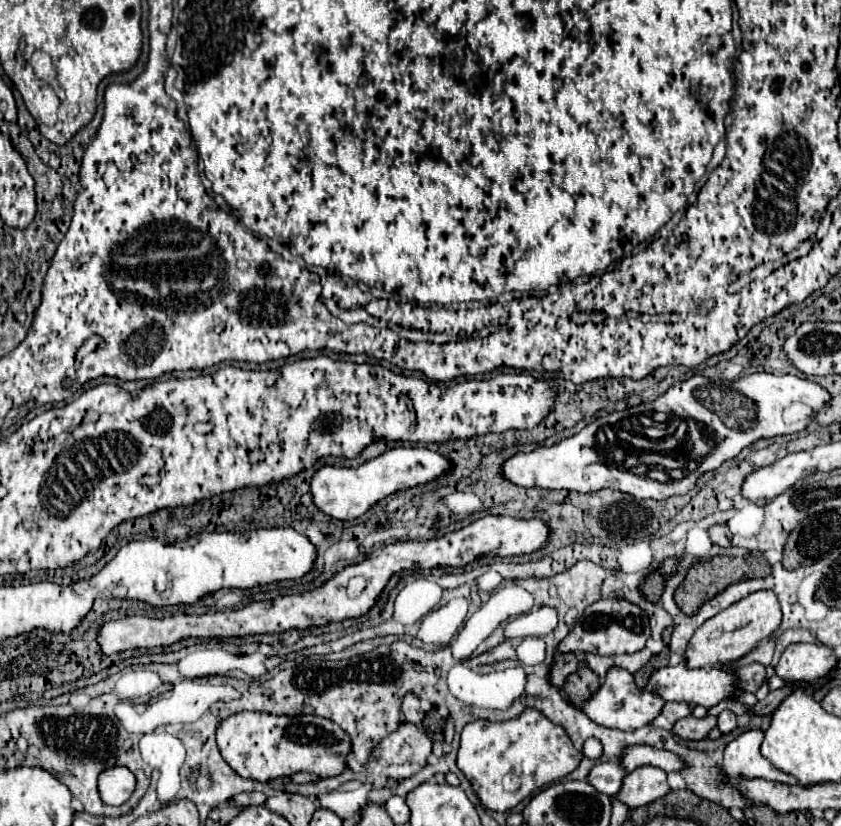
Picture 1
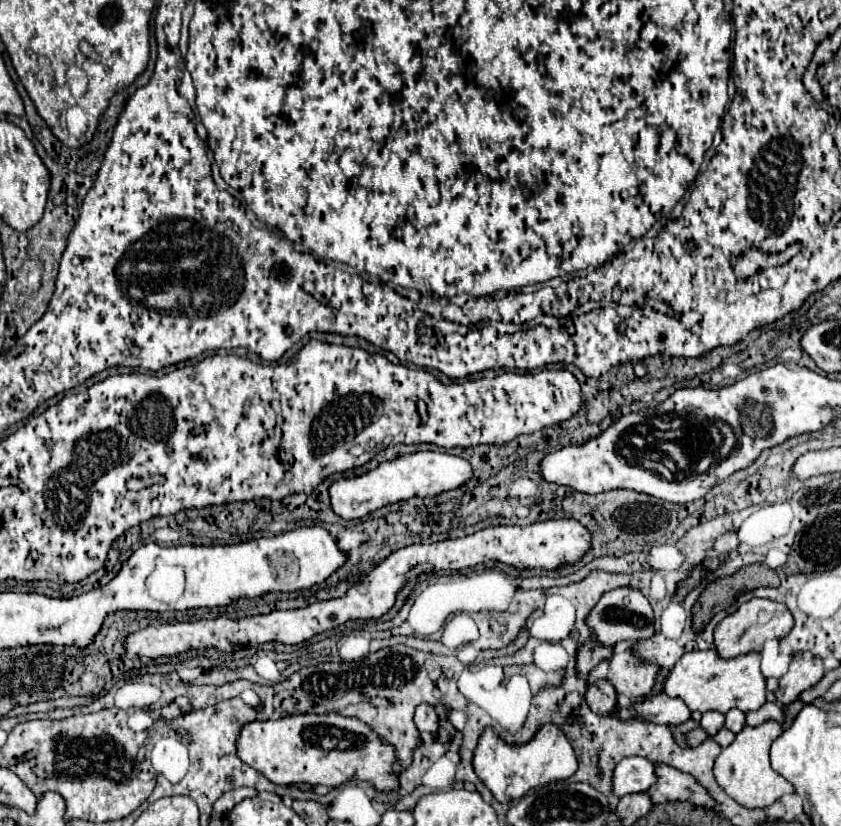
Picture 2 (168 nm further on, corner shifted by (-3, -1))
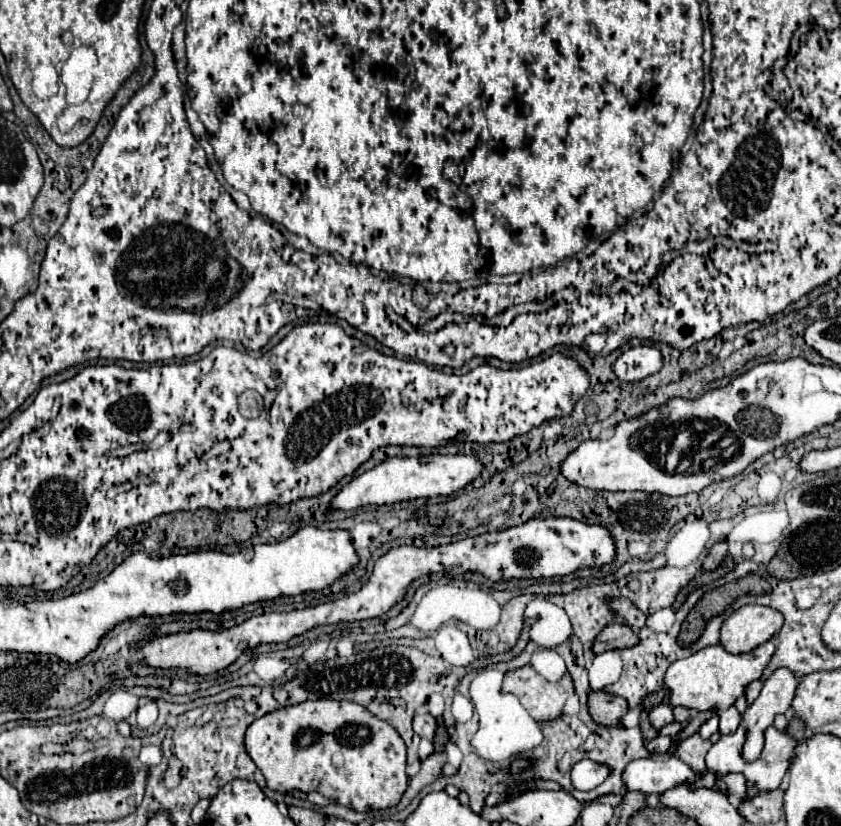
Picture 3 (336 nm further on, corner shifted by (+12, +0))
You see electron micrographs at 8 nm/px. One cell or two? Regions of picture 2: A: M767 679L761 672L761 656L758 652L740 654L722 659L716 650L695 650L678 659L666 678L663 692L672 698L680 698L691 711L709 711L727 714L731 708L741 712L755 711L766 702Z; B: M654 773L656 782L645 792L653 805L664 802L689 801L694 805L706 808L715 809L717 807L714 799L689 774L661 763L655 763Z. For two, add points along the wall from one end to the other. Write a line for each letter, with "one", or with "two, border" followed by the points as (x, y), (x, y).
A: one
B: one

